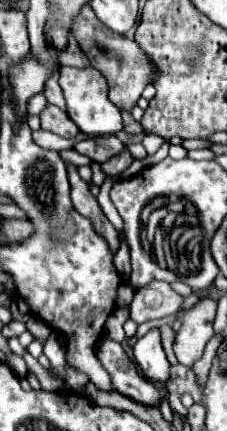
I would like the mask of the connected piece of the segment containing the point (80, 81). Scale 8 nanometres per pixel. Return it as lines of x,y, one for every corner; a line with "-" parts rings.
62,67
60,69
60,87
66,97
68,115
78,125
78,129
82,133
86,133
86,135
114,135
124,129
118,107
108,99
106,79
94,67
86,67
86,69

